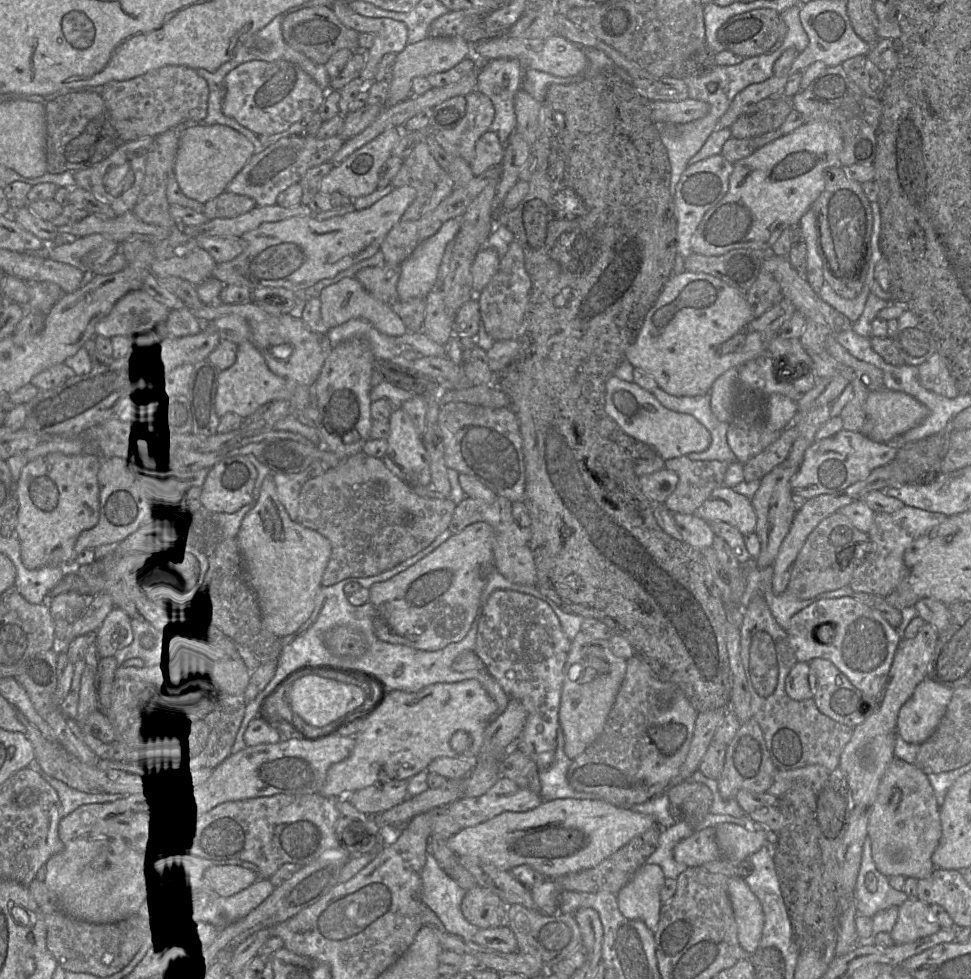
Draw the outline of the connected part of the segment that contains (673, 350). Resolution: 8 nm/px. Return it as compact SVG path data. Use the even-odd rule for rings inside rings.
M685 271L673 274L665 284L658 301L649 311L644 324L627 349L625 359L634 368L652 376L662 390L677 397L694 397L710 393L715 380L731 368L740 368L747 362L765 354L767 341L757 331L746 331L753 321L752 309L745 294L731 287L721 279L705 273ZM738 333L745 334L744 346L730 353L721 353L722 346Z

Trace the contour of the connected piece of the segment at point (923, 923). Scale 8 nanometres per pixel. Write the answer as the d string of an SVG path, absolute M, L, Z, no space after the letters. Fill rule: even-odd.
M916 897L909 898L898 907L898 917L890 936L895 944L903 944L935 934L940 929L929 904Z

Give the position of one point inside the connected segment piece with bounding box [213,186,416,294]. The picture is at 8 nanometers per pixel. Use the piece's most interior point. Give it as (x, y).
(296, 253)

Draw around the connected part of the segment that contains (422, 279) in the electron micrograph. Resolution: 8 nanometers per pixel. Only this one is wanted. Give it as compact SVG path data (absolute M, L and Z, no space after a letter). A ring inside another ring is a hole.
M459 219L446 221L430 238L422 242L400 264L397 293L402 301L426 298L437 283L438 271L449 242L460 230Z

